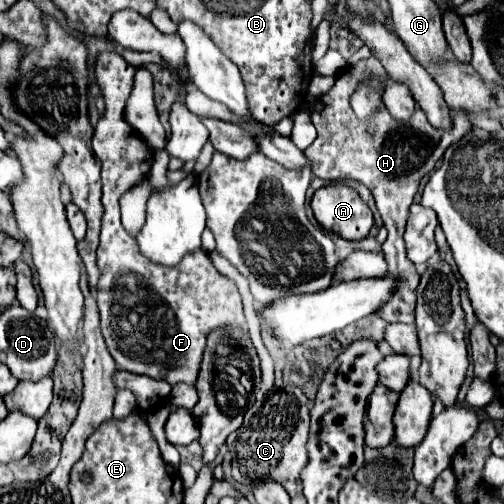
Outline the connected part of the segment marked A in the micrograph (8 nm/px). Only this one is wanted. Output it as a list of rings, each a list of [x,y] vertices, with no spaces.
[[[332,182],[316,190],[310,206],[314,218],[324,230],[334,232],[346,240],[362,240],[374,226],[368,204],[354,188],[342,182]]]

